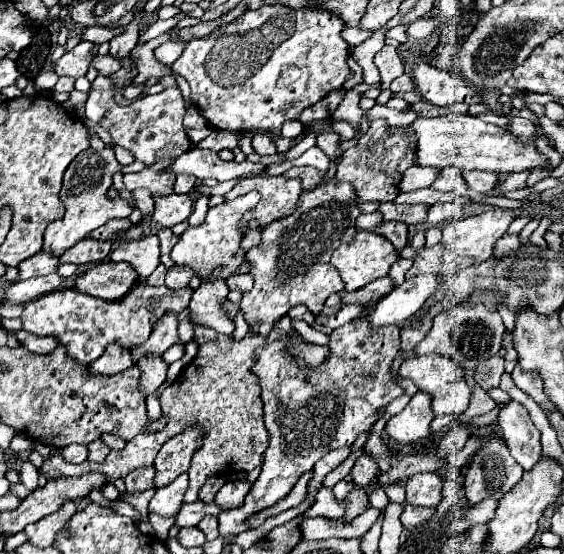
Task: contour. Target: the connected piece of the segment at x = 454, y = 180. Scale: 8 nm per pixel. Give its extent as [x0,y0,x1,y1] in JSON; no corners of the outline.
[432,167,506,207]

